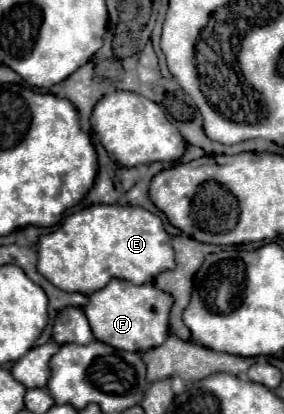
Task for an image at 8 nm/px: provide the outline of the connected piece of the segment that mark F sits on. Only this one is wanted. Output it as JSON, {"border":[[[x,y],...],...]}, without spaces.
{"border":[[[112,279],[104,289],[94,291],[88,299],[90,301],[84,307],[84,313],[90,321],[94,337],[102,343],[108,343],[110,347],[144,353],[148,349],[162,345],[164,339],[168,337],[172,297],[160,291],[154,283],[132,285],[124,279]]]}

